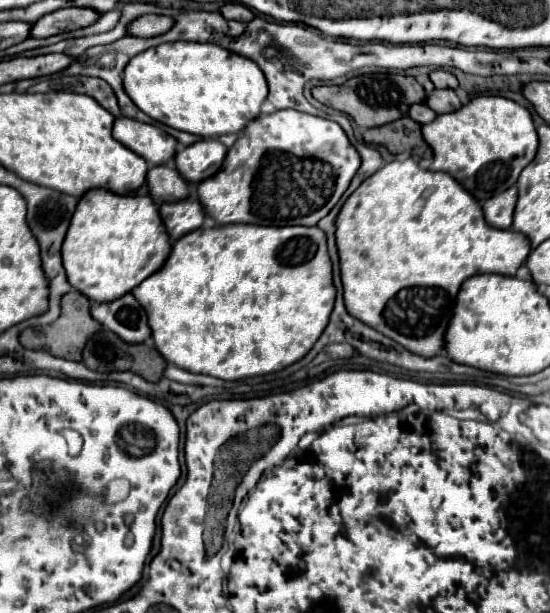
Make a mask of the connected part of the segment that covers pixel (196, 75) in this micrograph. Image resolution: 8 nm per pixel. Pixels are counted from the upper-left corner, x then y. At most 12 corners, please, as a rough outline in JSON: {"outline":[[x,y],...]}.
{"outline":[[162,43],[124,71],[148,117],[200,137],[244,131],[268,95],[254,61]]}

